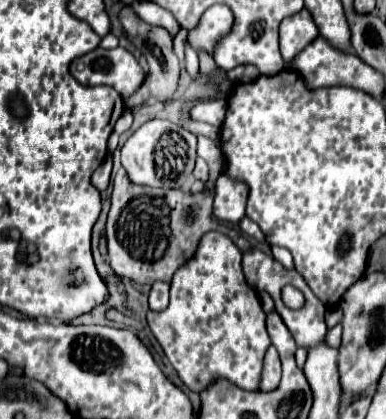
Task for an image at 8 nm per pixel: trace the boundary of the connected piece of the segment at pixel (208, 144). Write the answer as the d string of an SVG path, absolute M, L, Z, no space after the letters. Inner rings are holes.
M199 136L197 154L209 164L209 182L215 182L219 178L219 168L221 168L221 146L219 146L219 142L209 140L205 136Z

